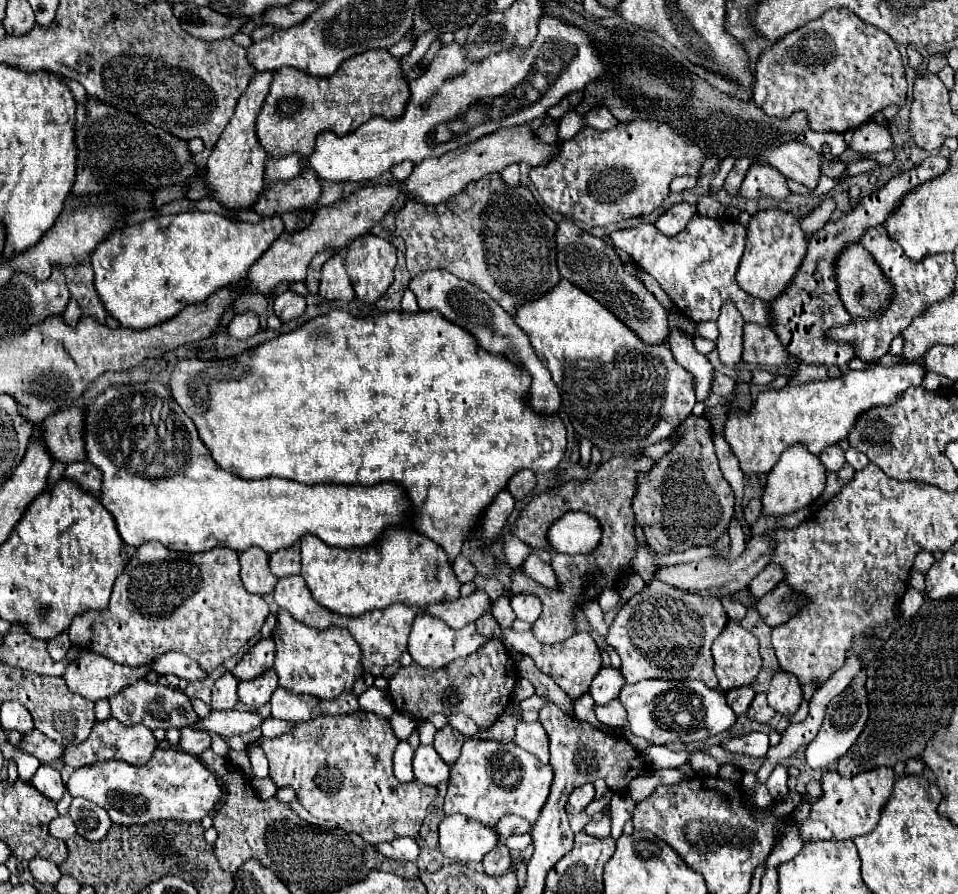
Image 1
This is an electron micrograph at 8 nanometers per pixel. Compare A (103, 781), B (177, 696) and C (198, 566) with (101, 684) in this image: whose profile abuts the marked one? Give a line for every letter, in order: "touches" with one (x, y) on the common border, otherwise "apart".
A: apart
B: touches (123, 688)
C: touches (111, 658)

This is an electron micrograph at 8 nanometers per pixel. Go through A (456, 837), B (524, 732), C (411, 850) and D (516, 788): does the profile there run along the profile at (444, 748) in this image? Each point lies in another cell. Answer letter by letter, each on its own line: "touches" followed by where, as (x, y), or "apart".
A: apart
B: apart
C: apart
D: touches (459, 753)

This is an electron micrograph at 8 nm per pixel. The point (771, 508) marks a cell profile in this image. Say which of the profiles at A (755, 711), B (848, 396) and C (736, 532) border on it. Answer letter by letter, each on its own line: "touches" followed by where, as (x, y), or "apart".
A: apart
B: touches (790, 446)
C: apart

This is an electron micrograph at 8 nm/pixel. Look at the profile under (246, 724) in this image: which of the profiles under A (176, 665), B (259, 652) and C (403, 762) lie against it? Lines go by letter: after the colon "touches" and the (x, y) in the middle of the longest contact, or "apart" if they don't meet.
A: apart
B: apart
C: apart

